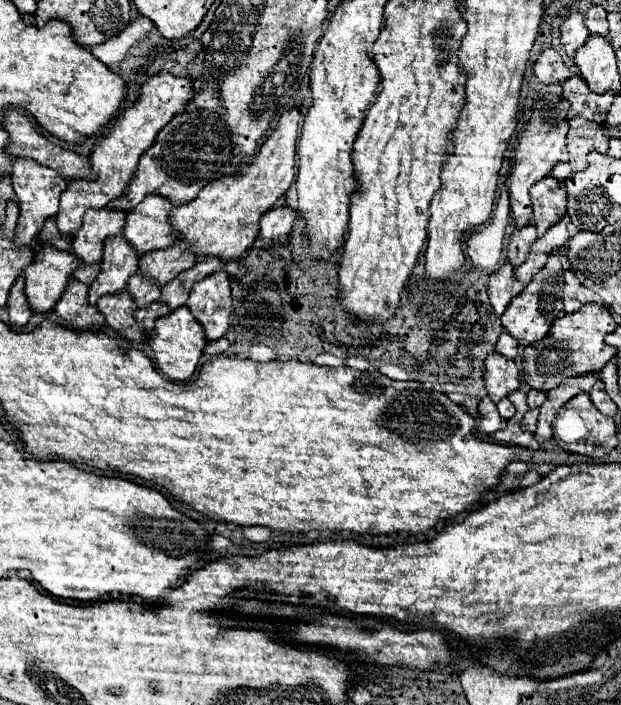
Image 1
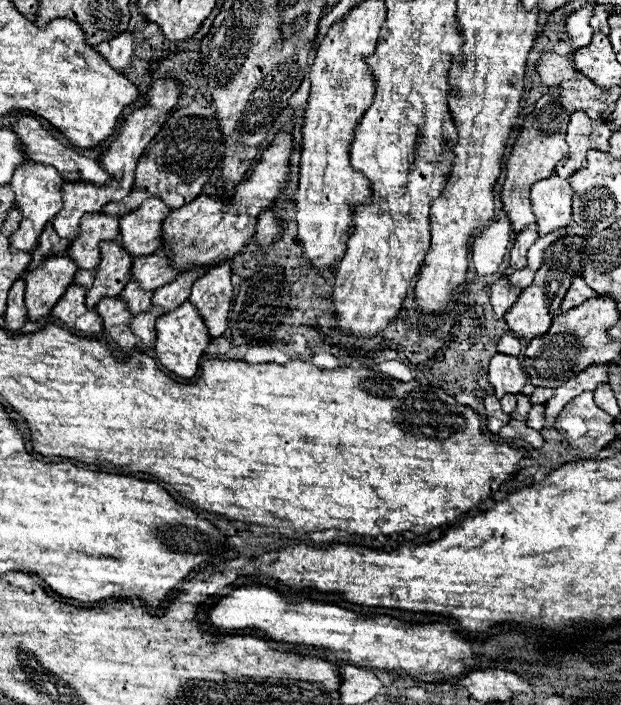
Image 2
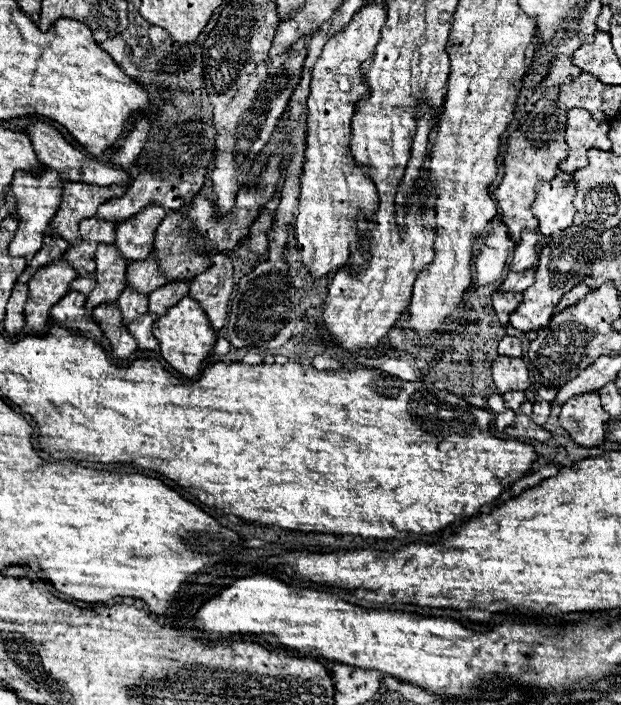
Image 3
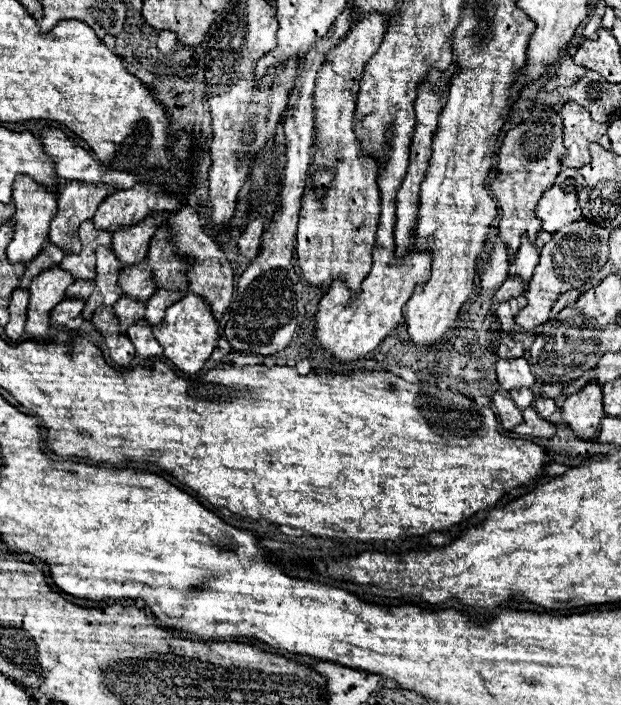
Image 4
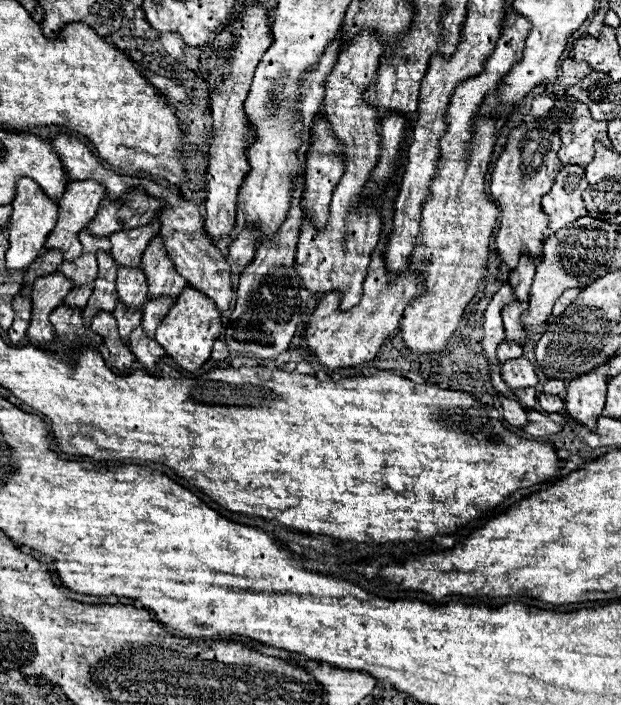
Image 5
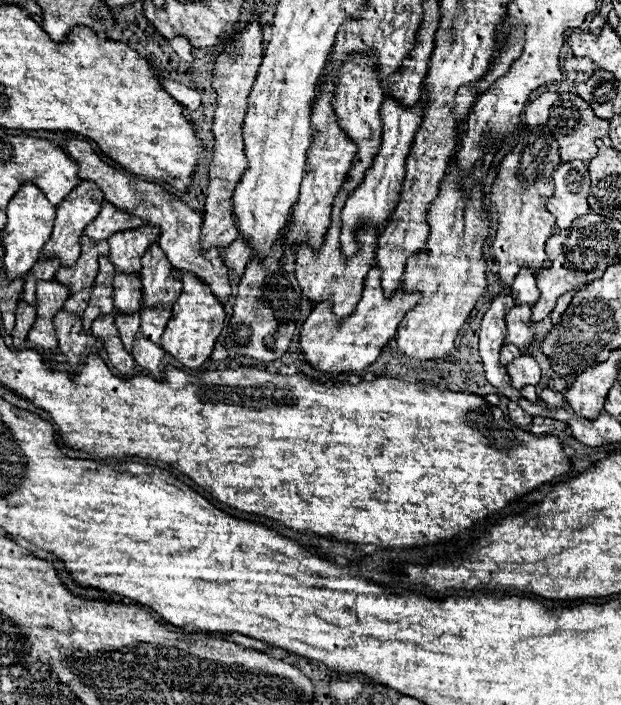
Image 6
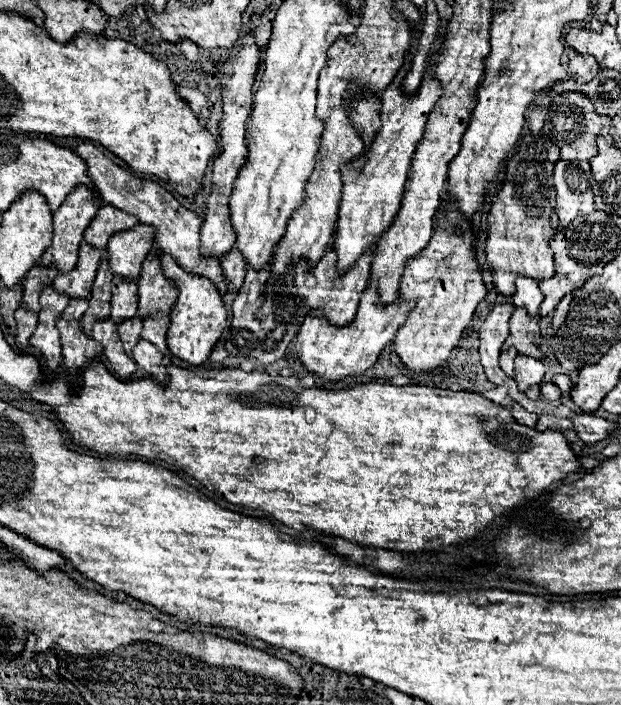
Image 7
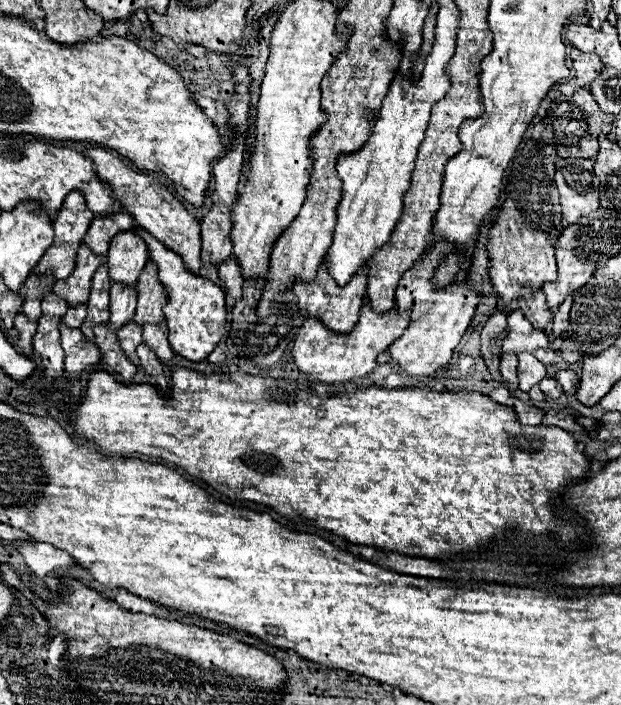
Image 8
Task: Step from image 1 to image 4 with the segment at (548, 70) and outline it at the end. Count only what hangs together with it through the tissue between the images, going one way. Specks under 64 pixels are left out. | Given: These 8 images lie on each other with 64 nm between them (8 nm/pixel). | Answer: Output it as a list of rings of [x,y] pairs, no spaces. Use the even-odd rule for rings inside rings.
[[[564,56],[556,68],[556,82],[560,86],[568,86],[574,84],[576,80],[580,80],[580,76],[584,76],[588,70],[584,66],[578,66],[572,62],[570,56]]]

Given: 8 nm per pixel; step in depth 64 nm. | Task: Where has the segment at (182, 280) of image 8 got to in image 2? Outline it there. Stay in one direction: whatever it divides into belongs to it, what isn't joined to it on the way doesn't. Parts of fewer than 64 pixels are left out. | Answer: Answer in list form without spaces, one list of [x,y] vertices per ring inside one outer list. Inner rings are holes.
[[[186,300],[176,310],[160,316],[156,320],[156,354],[160,364],[170,370],[172,374],[180,378],[192,378],[198,372],[200,358],[204,356],[204,350],[212,342],[212,336],[208,334],[208,328],[204,324],[204,318],[198,314],[198,310]]]

